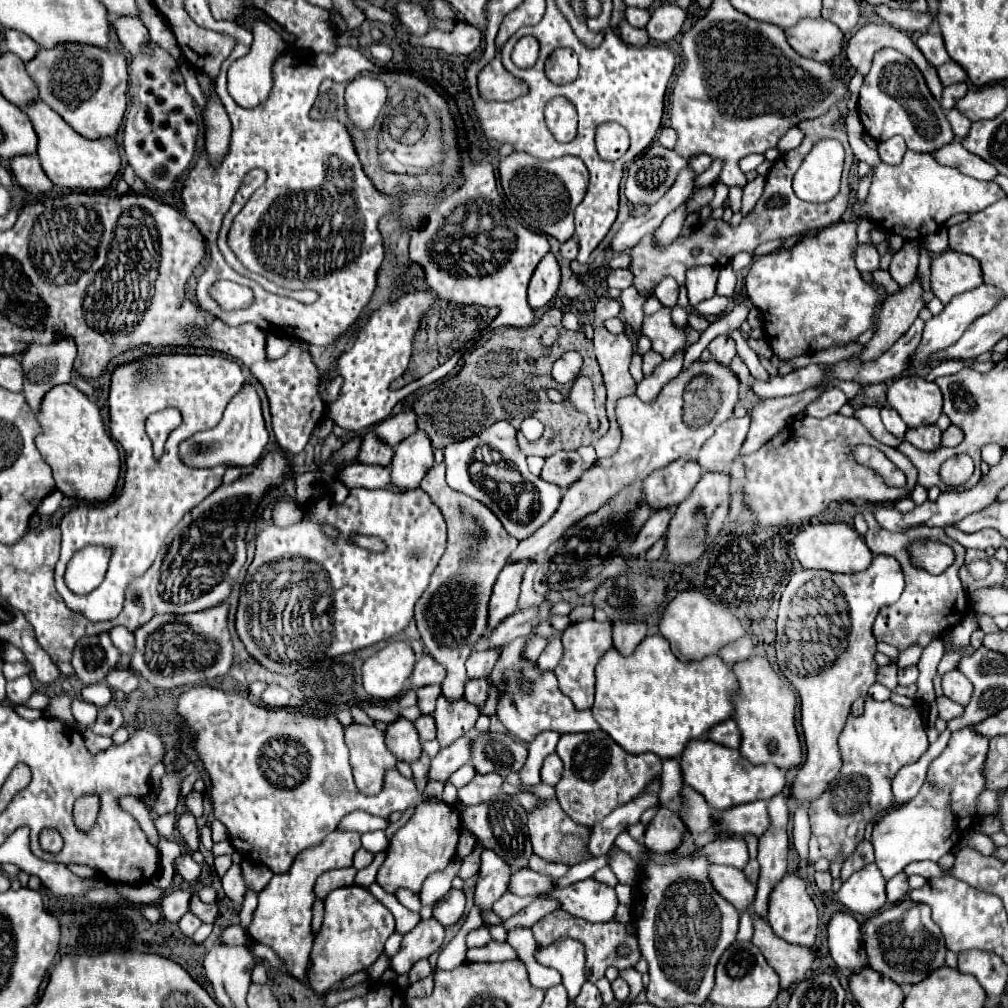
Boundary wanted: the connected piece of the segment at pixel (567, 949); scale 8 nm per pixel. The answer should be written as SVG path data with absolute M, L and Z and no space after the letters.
M560 939L546 949L536 951L536 961L540 965L552 967L562 975L562 985L568 997L576 997L584 983L584 945L576 939Z

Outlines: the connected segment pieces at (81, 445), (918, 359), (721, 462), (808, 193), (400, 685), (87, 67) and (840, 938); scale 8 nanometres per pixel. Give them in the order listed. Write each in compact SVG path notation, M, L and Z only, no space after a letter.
M66 383L46 393L36 419L42 427L42 433L36 437L36 447L52 467L56 487L68 497L90 501L108 499L120 475L120 455L104 429L98 407L82 391Z
M986 283L980 285L980 287L976 287L976 289L972 289L972 291L966 291L966 293L960 293L956 297L952 297L952 301L942 309L940 315L934 315L930 321L926 321L926 327L924 327L924 333L922 333L922 345L916 351L914 365L926 363L926 359L928 359L930 353L954 345L962 337L962 333L968 329L968 325L974 319L990 313L990 309L994 309L994 305L998 305L998 301L1002 301L1002 297L1006 297L1002 293L1002 289L996 289L996 287L986 285Z
M750 415L746 417L730 417L716 433L704 443L698 453L698 463L704 471L726 471L732 461L738 457L742 441L750 427Z
M838 140L818 141L794 175L796 195L812 203L832 199L840 189L844 158L844 147Z
M392 641L362 667L364 689L370 699L396 701L406 693L416 655L406 641Z
M66 43L54 49L38 49L38 57L26 63L26 71L40 89L40 99L54 109L76 133L88 139L114 137L124 111L128 91L128 61L122 51L106 51L96 45Z
M836 911L828 923L828 949L838 967L860 971L868 965L868 957L862 945L860 923L852 915Z

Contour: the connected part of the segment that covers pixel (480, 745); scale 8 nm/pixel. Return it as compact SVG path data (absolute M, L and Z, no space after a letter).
M480 733L472 745L472 765L478 773L500 773L506 777L512 771L520 771L526 757L526 745L502 733Z

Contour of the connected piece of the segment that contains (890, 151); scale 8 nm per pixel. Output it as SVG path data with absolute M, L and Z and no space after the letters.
M898 135L892 137L892 139L888 139L888 141L878 143L878 155L880 155L880 159L884 163L890 163L890 165L900 163L902 157L904 157L904 153L906 153L906 143Z

